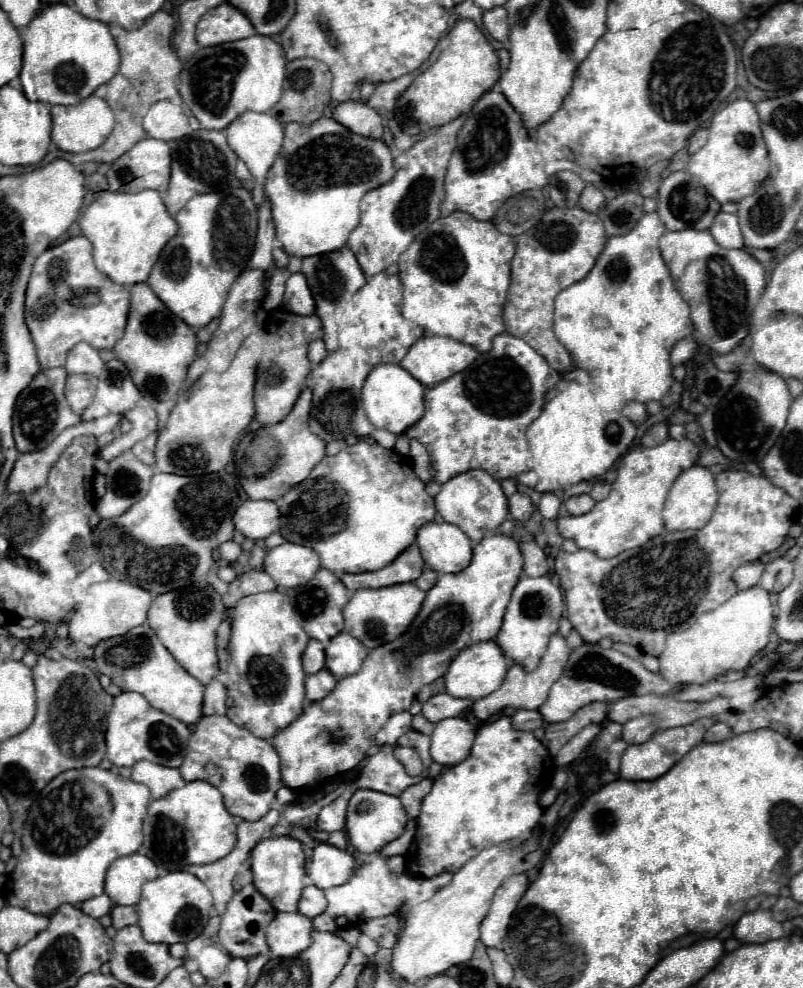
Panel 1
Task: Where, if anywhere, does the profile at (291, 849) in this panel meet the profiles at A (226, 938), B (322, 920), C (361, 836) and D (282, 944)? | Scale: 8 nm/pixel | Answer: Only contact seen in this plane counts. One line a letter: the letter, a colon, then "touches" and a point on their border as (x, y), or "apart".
A: touches (264, 896)
B: apart
C: apart
D: touches (287, 911)

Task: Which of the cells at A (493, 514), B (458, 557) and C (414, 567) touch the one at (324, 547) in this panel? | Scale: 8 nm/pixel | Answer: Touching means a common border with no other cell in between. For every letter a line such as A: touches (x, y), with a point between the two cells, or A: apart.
A: touches (436, 508)
B: touches (422, 526)
C: touches (380, 568)

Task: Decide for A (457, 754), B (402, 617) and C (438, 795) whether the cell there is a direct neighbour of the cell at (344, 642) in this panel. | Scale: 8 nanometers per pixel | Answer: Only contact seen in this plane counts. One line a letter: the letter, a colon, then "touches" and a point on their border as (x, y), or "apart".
A: apart
B: touches (357, 638)
C: apart

